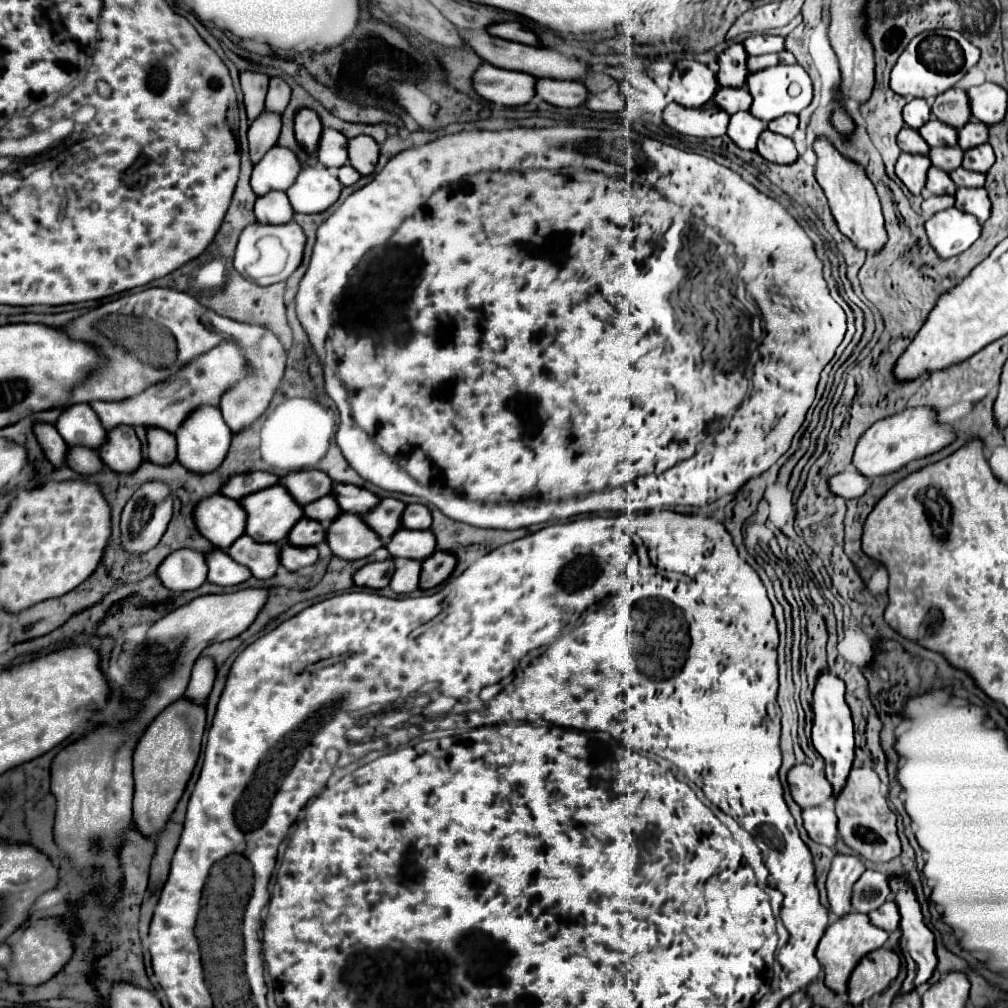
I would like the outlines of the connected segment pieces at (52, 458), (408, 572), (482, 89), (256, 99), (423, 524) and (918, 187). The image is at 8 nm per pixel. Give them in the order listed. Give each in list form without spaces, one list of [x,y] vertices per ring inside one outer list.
[[[36,423],[34,425],[34,433],[44,449],[44,453],[48,455],[48,461],[60,469],[66,465],[66,453],[68,453],[68,445],[62,441],[60,433],[56,431],[56,427],[46,425],[46,423]]]
[[[397,558],[395,559],[396,569],[394,577],[390,581],[390,587],[396,593],[412,593],[418,587],[418,577],[420,577],[420,567],[422,563],[418,560]]]
[[[482,63],[474,73],[474,89],[476,93],[492,103],[518,107],[526,105],[536,95],[536,79],[528,73],[500,69],[488,63]]]
[[[246,71],[246,73],[240,73],[240,83],[242,83],[248,121],[252,123],[264,111],[264,99],[268,93],[268,77],[262,73]]]
[[[408,505],[402,515],[402,527],[406,529],[430,529],[432,515],[424,505]]]
[[[900,153],[898,165],[896,165],[896,175],[908,187],[910,193],[920,195],[924,185],[926,185],[926,171],[928,171],[928,167],[930,167],[928,157]]]

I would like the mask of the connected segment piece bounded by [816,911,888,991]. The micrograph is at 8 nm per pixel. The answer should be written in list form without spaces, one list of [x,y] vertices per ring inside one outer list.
[[[848,913],[846,917],[836,919],[824,933],[824,937],[818,943],[818,951],[816,957],[818,961],[824,965],[824,981],[832,991],[846,991],[846,983],[848,977],[852,973],[852,969],[856,967],[856,963],[870,951],[882,947],[888,939],[888,933],[884,929],[878,929],[876,925],[870,923],[868,915],[862,913]]]

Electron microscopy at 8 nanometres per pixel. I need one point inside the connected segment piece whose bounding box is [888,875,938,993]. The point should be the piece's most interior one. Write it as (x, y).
(917, 942)

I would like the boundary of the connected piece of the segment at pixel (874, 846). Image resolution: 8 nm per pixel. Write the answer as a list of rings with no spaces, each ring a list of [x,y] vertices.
[[[852,769],[850,771],[846,787],[842,789],[842,793],[834,801],[834,809],[836,809],[836,815],[838,815],[838,831],[840,831],[840,835],[844,837],[846,845],[850,845],[862,857],[866,857],[866,859],[870,859],[874,863],[882,863],[882,861],[890,861],[892,857],[900,855],[900,837],[896,833],[896,813],[890,811],[884,795],[882,795],[880,779],[872,769]]]

